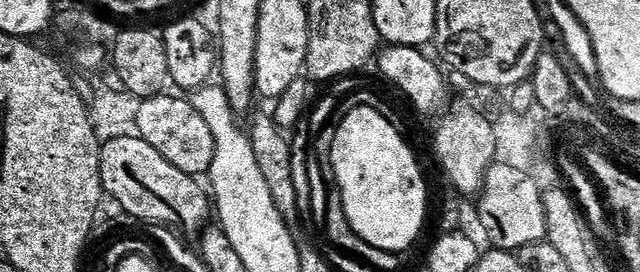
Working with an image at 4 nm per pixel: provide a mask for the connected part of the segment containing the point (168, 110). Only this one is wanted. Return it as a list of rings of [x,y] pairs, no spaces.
[[[163,93],[147,97],[137,106],[137,134],[150,144],[163,158],[178,167],[184,174],[202,177],[211,172],[216,144],[213,132],[187,98],[172,97]]]

